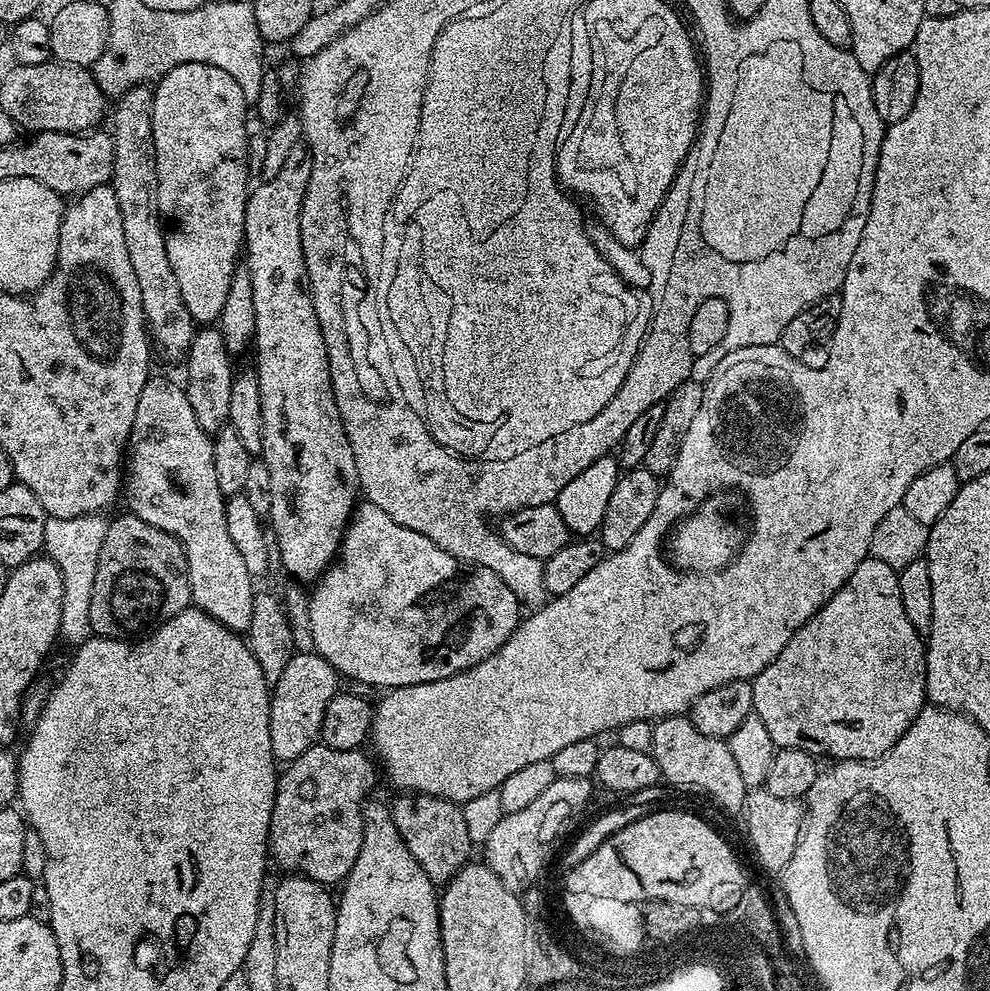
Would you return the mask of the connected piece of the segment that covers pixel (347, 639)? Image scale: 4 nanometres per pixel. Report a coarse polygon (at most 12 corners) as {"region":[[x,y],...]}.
{"region":[[367,498],[308,598],[311,647],[379,690],[520,625],[493,570]]}

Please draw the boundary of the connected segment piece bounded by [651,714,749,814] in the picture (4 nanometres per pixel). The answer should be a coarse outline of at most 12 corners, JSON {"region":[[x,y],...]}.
{"region":[[687,715],[652,724],[660,775],[743,813],[749,789],[725,741]]}

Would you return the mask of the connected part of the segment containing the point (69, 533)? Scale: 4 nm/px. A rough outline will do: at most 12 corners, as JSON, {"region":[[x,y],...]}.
{"region":[[103,515],[49,518],[44,547],[62,574],[60,636],[93,635],[90,594]]}

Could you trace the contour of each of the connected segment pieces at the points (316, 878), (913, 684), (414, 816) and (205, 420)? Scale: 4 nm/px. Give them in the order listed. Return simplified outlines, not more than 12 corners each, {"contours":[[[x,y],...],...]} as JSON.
{"contours":[[[317,742],[279,773],[273,865],[325,886],[362,850],[377,761]],[[869,558],[751,681],[777,748],[879,760],[925,641]],[[408,790],[390,811],[433,884],[449,884],[474,842],[463,807]],[[197,327],[182,380],[194,422],[228,424],[234,356],[220,329]]]}

